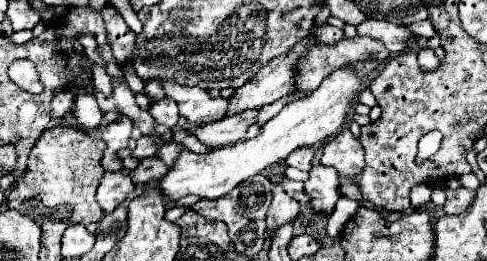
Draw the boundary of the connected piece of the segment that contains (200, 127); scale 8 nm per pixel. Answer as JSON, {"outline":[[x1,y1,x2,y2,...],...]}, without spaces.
{"outline":[[243,111,239,115,225,117,221,121,211,121,211,123,187,121,185,129,211,149,227,147,245,139,245,131,249,125,255,123,255,117,257,117,257,111]]}

